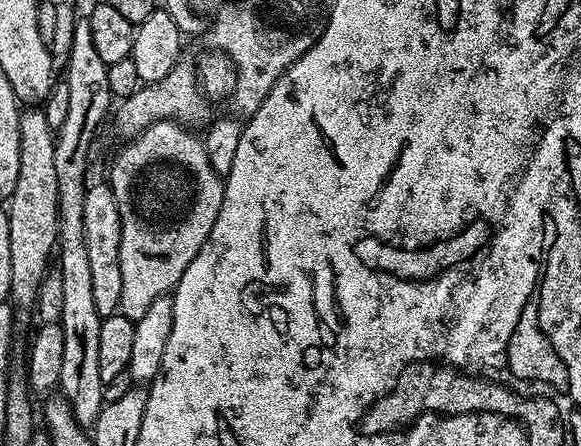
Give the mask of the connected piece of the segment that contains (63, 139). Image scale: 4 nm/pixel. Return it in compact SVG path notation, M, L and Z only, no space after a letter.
M78 18L73 25L72 45L65 70L69 108L65 123L56 134L54 164L58 185L59 274L63 281L63 313L59 320L63 329L63 369L59 391L68 401L75 421L86 429L92 428L93 422L99 417L104 404L105 387L105 382L99 377L99 329L103 316L95 309L95 293L91 290L91 264L87 262L83 217L91 141L113 102L107 71L108 64L105 64L92 44L88 18Z

